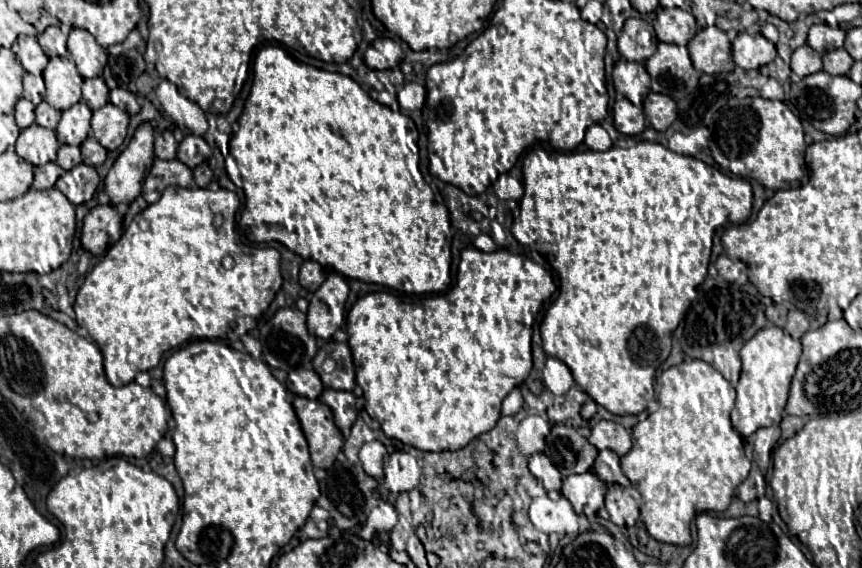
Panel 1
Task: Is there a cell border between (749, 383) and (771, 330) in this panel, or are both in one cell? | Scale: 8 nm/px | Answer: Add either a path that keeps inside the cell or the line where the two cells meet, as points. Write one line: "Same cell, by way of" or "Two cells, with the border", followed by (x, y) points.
Same cell, by way of (758, 376), (764, 342)

